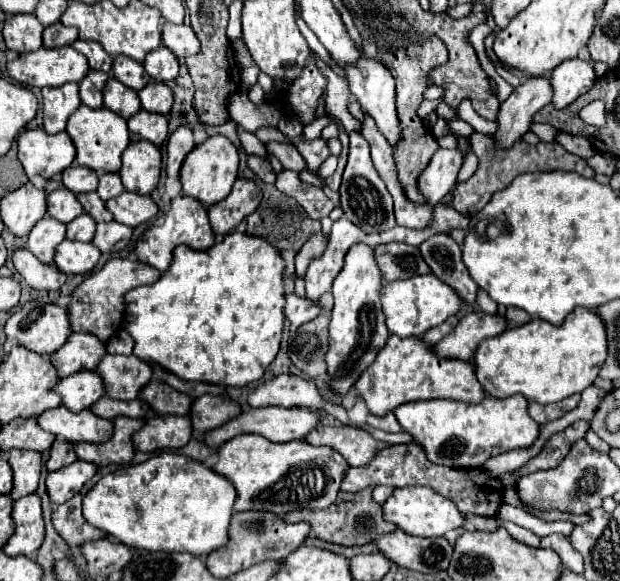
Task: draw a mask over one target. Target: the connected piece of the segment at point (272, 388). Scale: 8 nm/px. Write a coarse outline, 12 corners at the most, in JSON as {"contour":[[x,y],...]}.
{"contour":[[281,374],[249,394],[249,406],[321,408],[349,424],[345,408],[323,402],[317,386]]}

